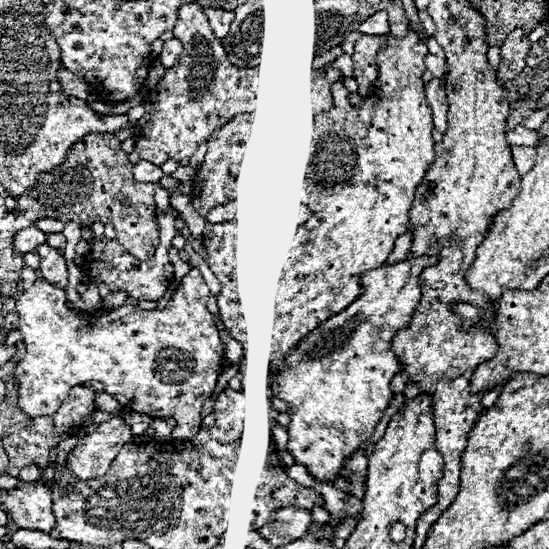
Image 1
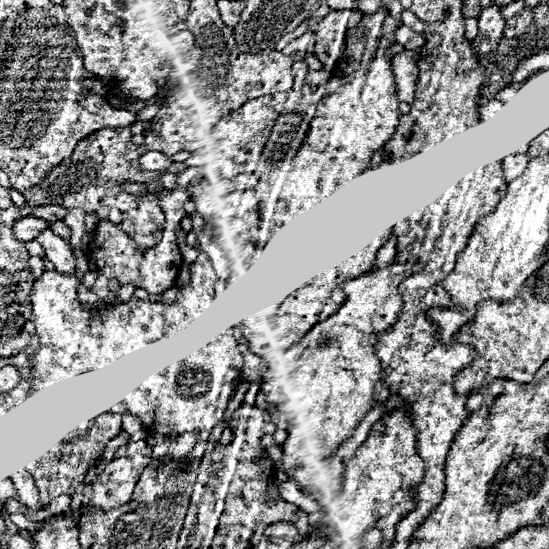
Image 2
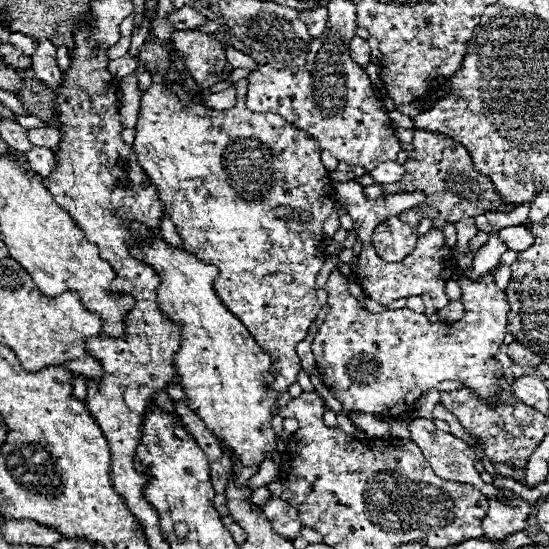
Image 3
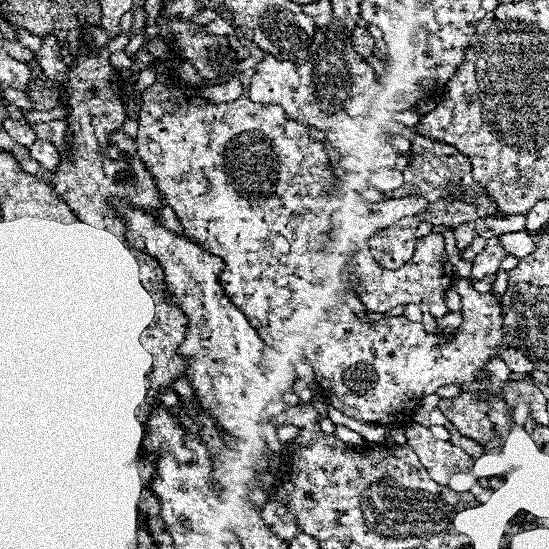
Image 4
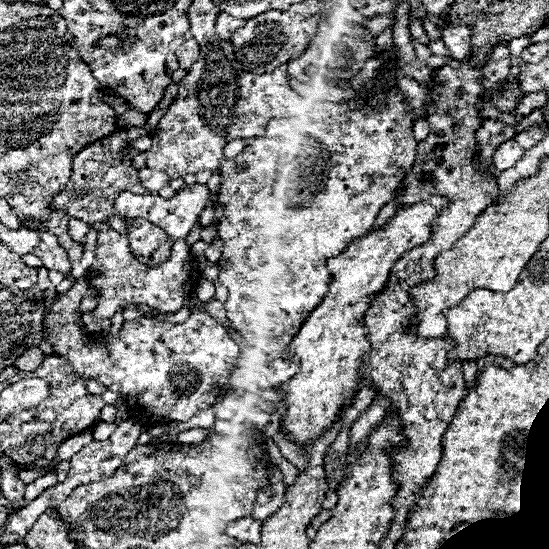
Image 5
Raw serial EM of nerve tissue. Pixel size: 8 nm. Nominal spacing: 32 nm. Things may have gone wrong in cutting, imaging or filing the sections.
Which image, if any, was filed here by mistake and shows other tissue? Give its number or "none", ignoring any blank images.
none

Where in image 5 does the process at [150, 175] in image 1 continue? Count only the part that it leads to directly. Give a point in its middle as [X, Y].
[153, 181]

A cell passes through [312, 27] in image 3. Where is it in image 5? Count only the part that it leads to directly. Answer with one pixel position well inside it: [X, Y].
[226, 25]

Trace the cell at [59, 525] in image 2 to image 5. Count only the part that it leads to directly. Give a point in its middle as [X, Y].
[49, 537]

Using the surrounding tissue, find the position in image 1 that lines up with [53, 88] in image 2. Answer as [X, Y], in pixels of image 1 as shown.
[36, 89]

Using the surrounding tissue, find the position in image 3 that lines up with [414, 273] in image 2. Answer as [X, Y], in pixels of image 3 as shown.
[142, 262]

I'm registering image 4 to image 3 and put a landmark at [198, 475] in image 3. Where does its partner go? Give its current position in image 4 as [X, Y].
[201, 468]

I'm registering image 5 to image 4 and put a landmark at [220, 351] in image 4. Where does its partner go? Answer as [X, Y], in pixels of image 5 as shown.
[332, 352]

